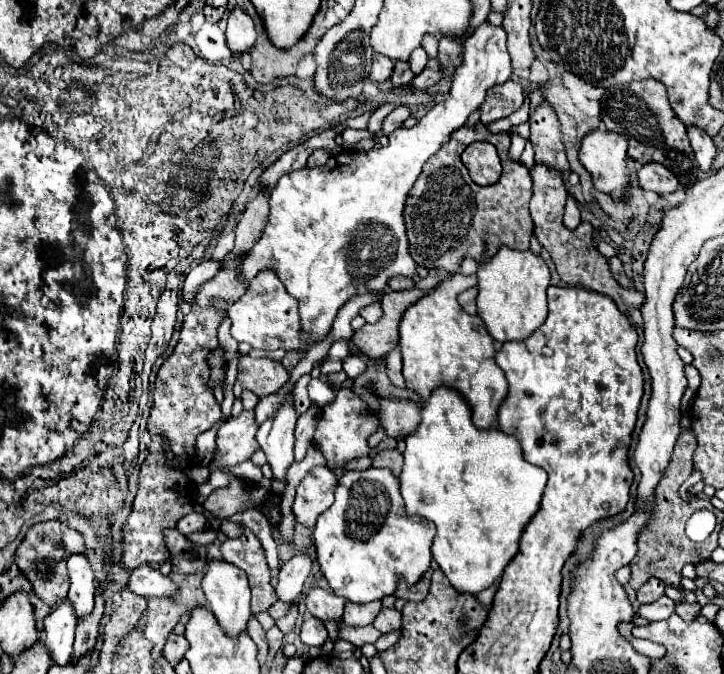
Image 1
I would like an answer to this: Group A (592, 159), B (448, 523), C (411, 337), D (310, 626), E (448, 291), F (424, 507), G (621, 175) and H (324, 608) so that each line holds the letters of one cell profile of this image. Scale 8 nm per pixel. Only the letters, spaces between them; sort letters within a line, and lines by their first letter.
A G
B F
C E
D
H

